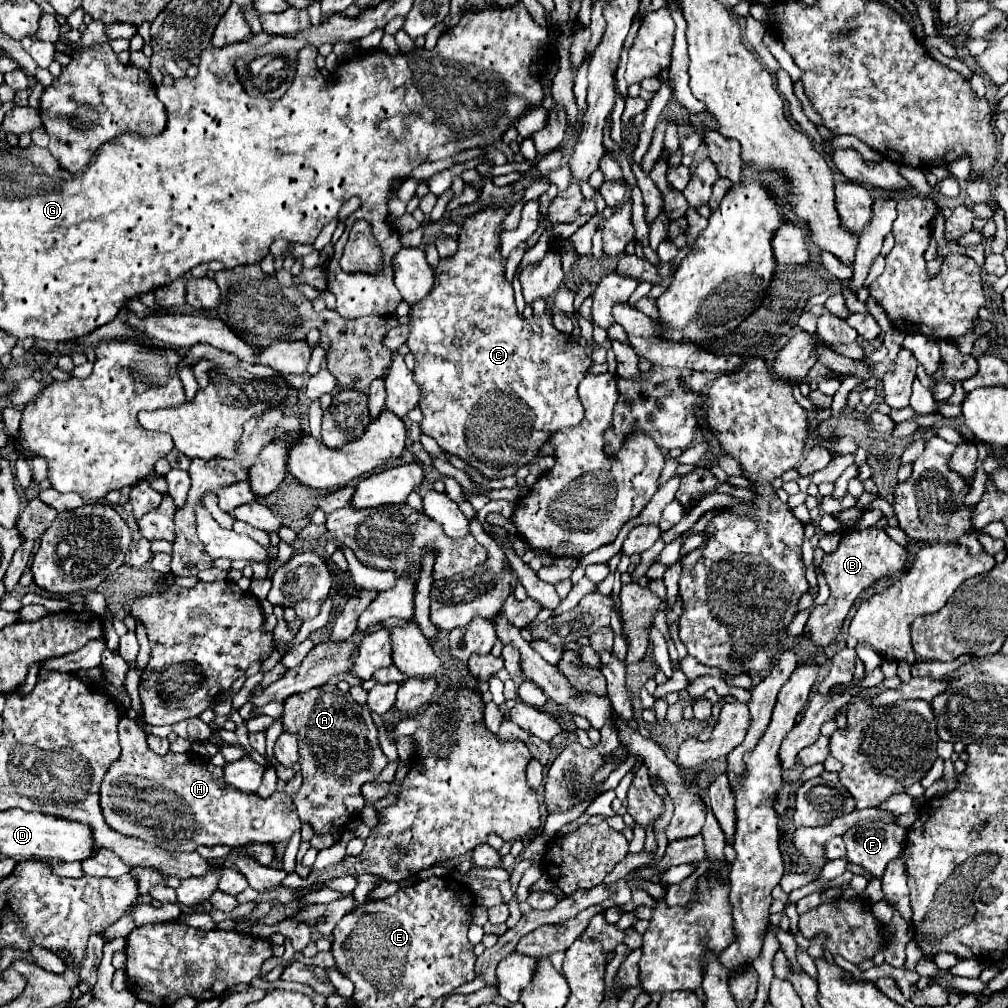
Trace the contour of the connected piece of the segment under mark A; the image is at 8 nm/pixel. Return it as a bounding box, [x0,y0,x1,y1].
[283,684,389,836]

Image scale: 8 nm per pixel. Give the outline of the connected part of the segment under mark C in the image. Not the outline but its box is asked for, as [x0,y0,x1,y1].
[407,208,593,480]

